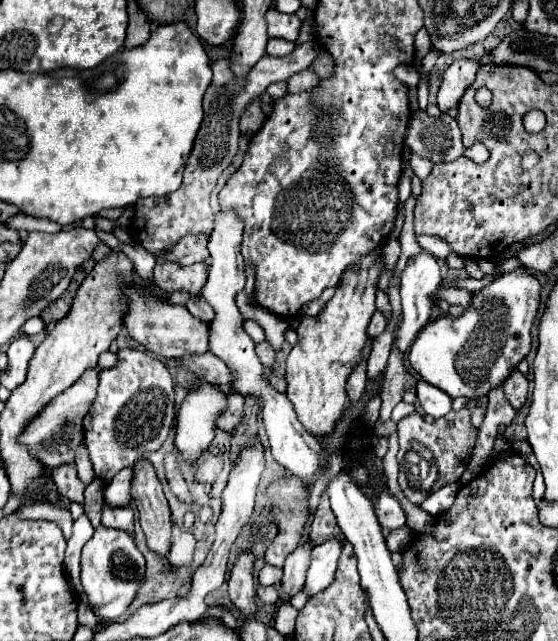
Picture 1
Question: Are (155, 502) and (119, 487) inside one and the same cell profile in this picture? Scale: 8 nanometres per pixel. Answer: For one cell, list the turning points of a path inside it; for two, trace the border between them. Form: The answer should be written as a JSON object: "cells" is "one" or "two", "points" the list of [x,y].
{"cells":"two","points":[[132,466],[133,478],[130,484],[130,494],[132,498]]}

